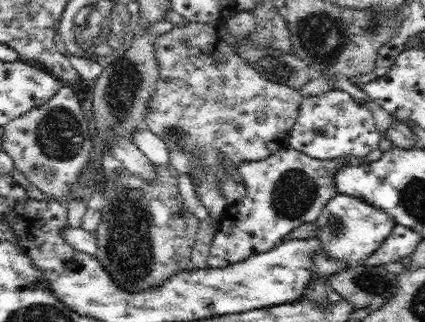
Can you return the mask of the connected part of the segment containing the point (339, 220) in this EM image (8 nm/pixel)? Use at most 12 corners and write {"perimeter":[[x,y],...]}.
{"perimeter":[[344,194],[313,223],[328,257],[367,264],[396,226]]}

